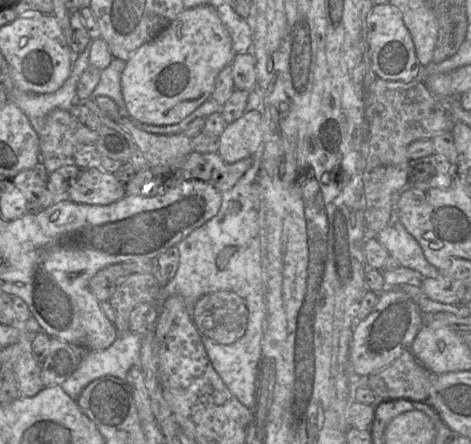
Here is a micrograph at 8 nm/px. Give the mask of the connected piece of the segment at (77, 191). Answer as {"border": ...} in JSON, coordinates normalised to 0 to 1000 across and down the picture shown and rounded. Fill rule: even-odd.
{"border":[[[180,378],[149,423],[144,448],[159,457],[193,462],[231,462],[268,439],[265,414],[253,410],[242,390],[229,390],[214,378]]]}

